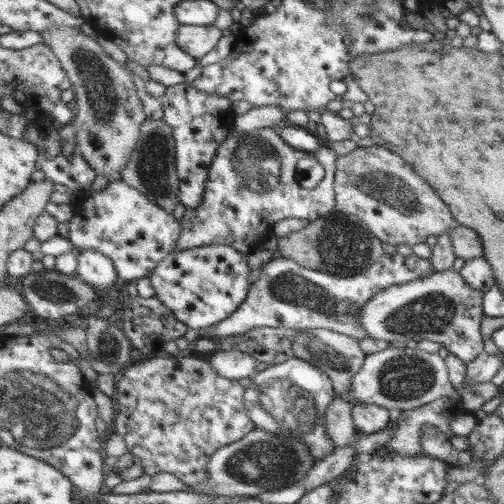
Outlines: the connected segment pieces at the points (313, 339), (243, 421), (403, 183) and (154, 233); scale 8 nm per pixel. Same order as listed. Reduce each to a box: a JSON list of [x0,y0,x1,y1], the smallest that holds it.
[[292,328,365,399],[113,353,255,486],[334,141,457,247],[69,180,184,284]]

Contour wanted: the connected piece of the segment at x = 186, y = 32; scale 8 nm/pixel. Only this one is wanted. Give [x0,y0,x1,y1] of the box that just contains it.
[179,25,225,60]

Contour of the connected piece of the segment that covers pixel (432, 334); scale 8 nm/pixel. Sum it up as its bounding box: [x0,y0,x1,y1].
[358,269,483,364]

